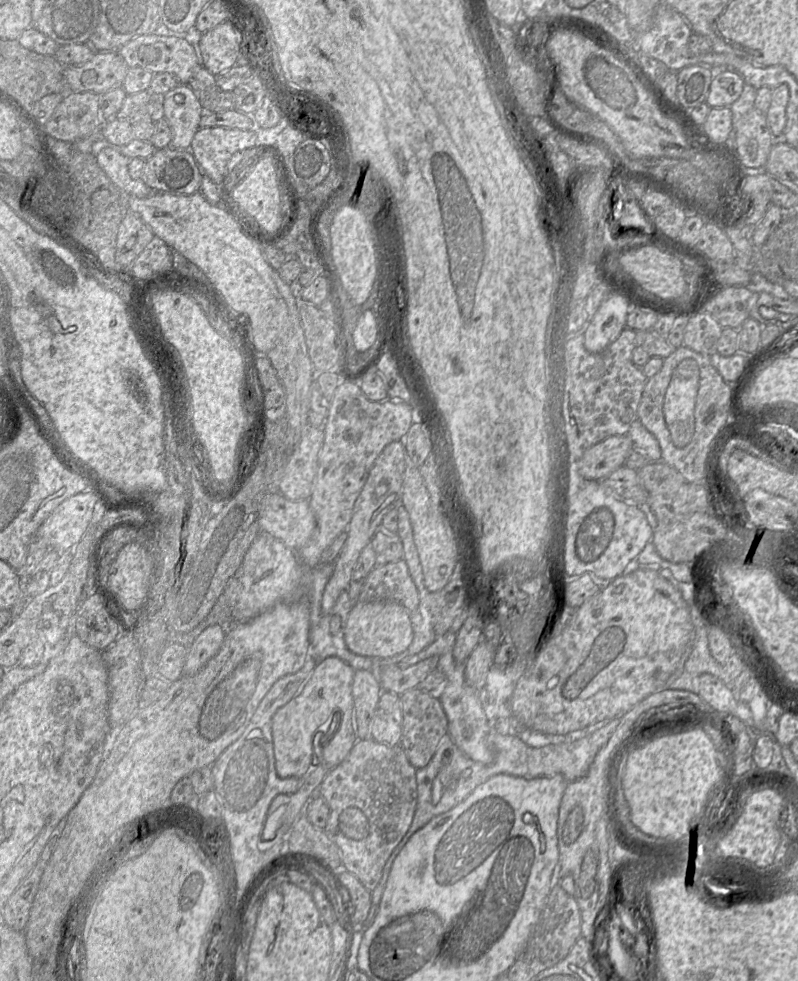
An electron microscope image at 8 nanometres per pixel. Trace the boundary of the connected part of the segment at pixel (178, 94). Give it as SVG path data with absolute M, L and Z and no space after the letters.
M180 84L159 97L159 115L166 119L172 133L170 146L190 150L192 139L205 112L202 102L187 84Z

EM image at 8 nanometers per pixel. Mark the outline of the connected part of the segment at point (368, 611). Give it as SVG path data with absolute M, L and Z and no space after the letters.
M394 601L354 602L345 627L345 643L354 654L372 659L390 658L404 652L413 641L409 611Z

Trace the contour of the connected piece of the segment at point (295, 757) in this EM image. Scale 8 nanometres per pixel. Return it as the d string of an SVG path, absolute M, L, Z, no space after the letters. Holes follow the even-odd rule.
M327 657L318 661L303 690L274 714L272 736L275 766L280 778L301 779L313 765L314 754L317 755L317 764L321 763L329 770L337 767L349 755L358 740L353 729L352 682L354 673L355 670L338 657ZM320 733L328 739L328 744L323 748L320 748L318 744Z

